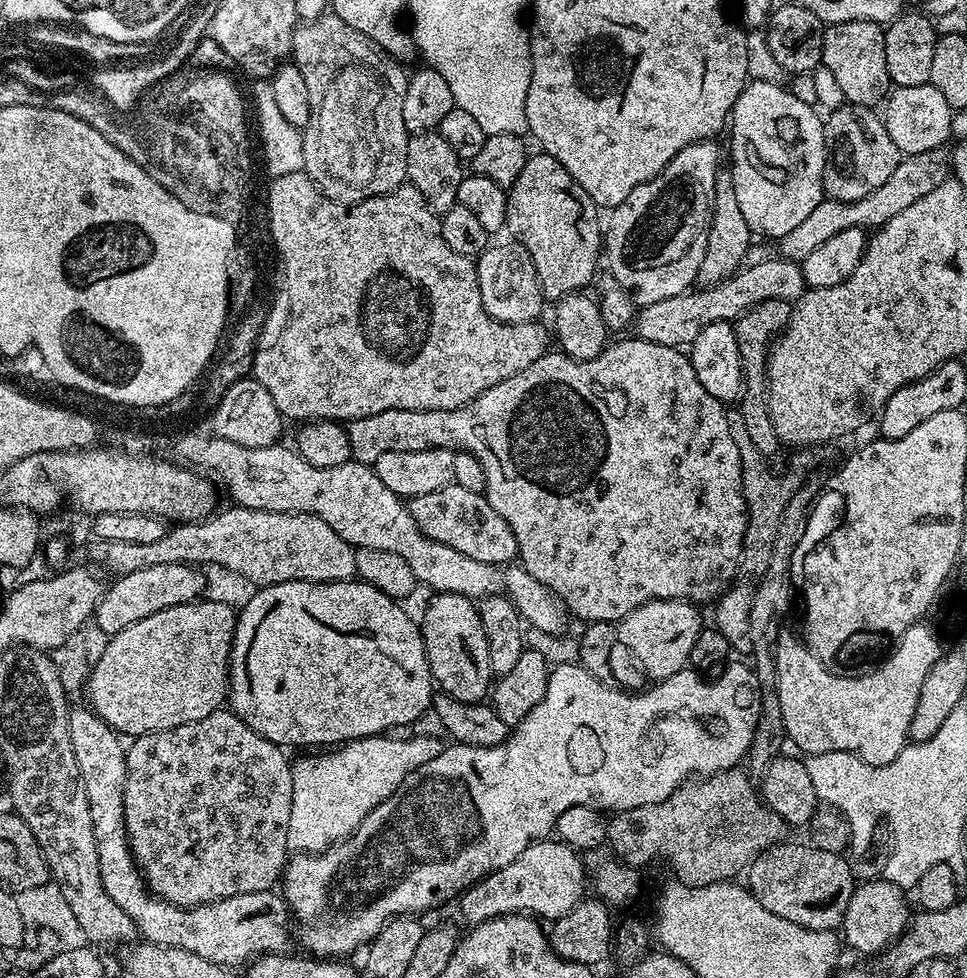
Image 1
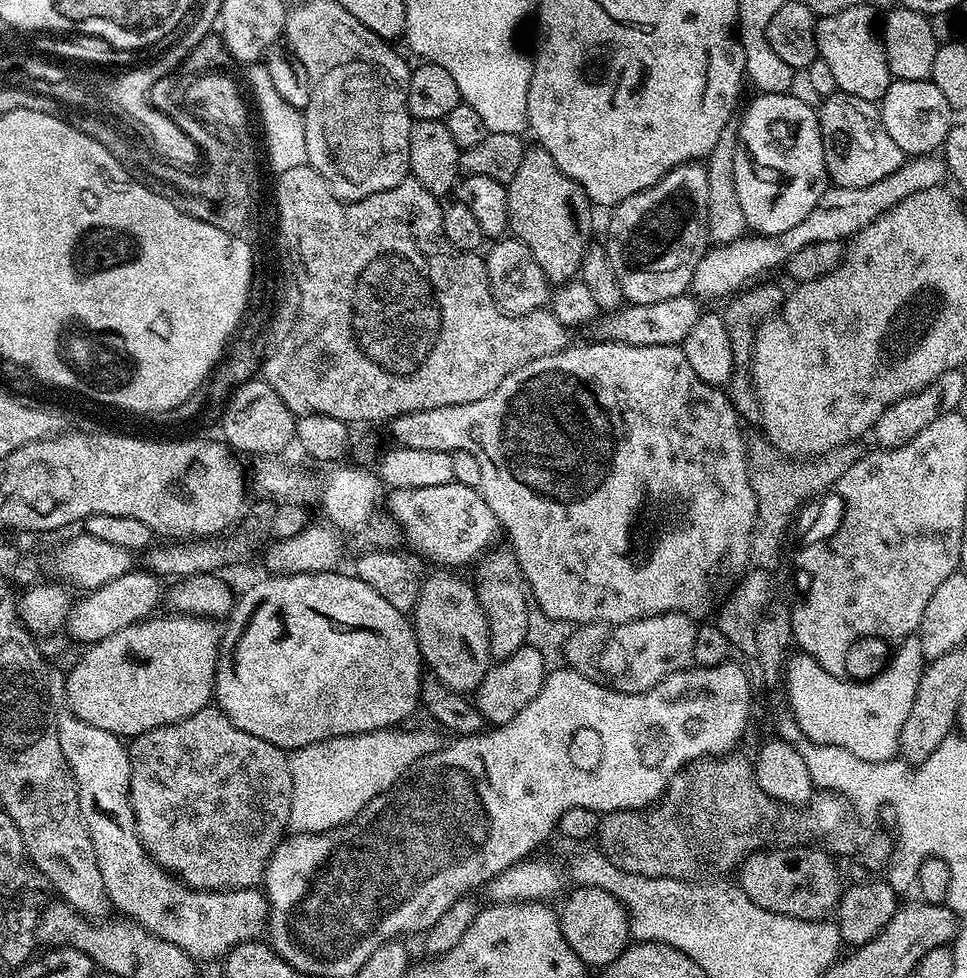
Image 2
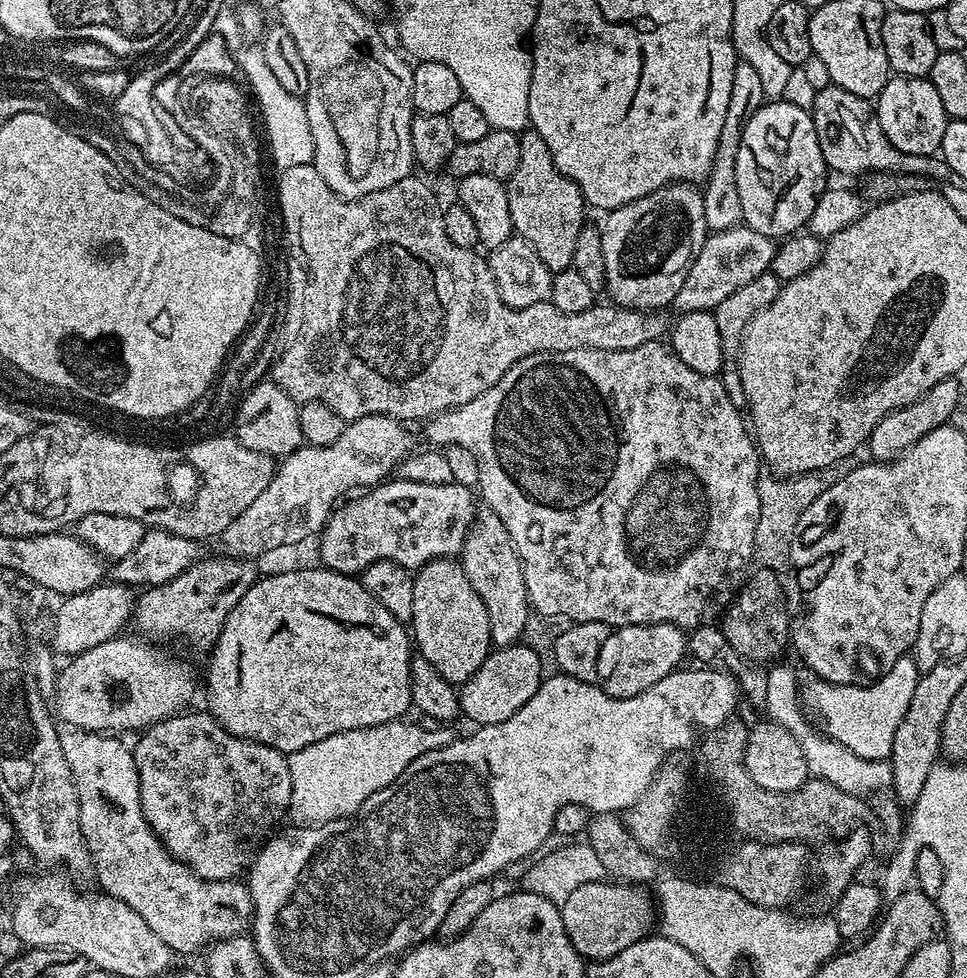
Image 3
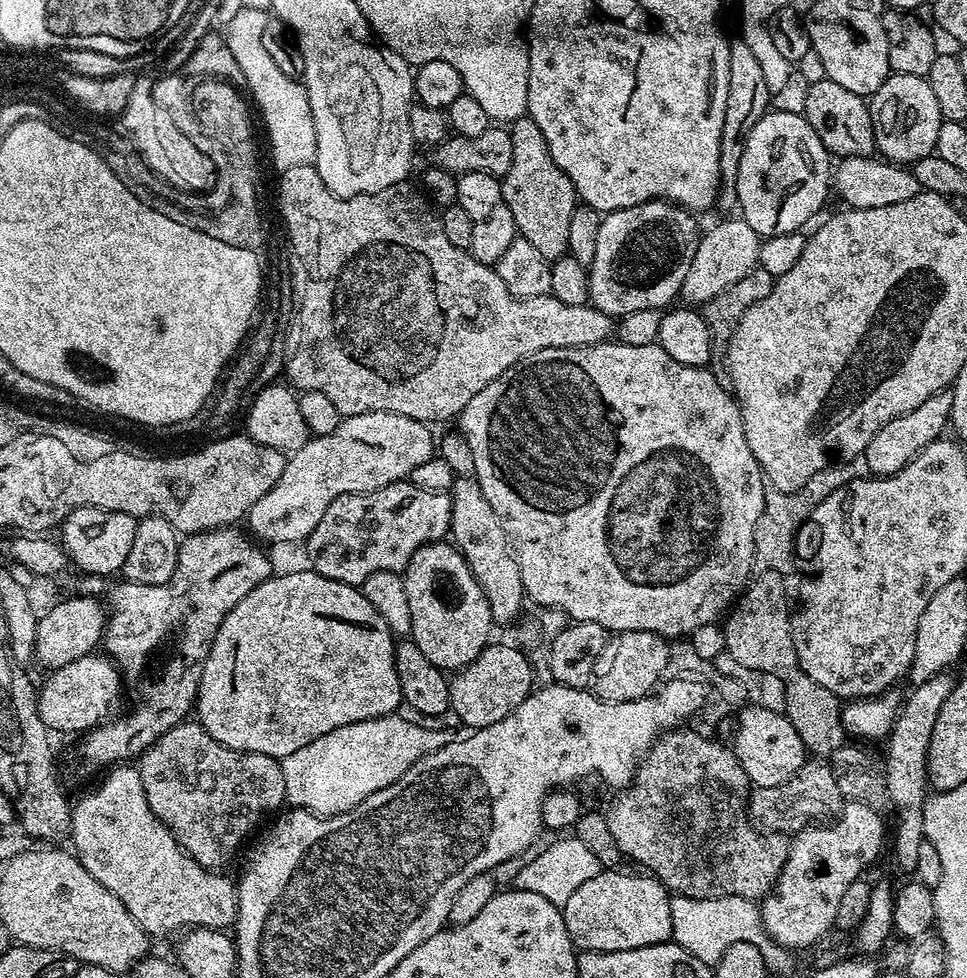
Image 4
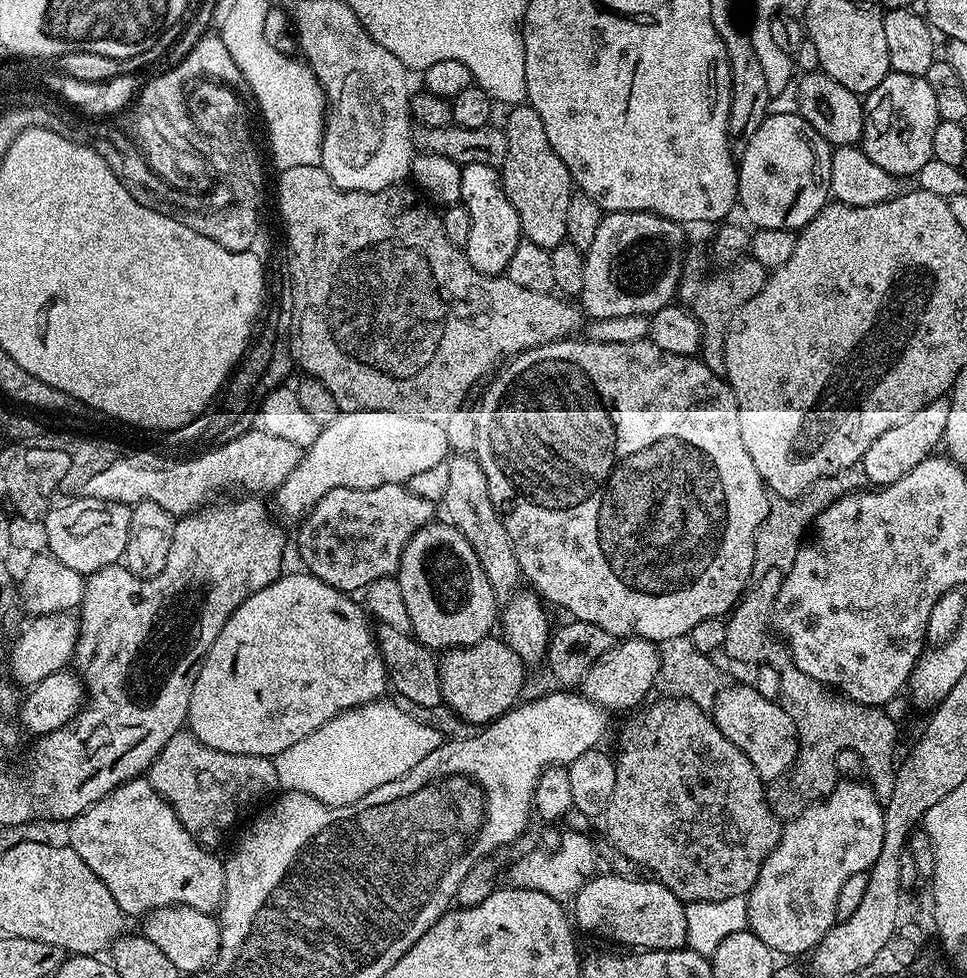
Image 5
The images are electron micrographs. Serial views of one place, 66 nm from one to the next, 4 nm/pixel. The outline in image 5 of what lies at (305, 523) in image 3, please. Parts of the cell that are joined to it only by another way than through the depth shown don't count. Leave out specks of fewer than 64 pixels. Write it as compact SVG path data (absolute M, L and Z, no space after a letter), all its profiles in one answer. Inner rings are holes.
M348 411L321 427L318 438L303 451L298 465L290 472L282 486L276 489L274 499L281 514L299 521L307 512L329 493L338 488L373 489L374 486L406 484L408 480L433 466L445 463L451 448L443 424L430 423L424 418L413 418L397 411Z

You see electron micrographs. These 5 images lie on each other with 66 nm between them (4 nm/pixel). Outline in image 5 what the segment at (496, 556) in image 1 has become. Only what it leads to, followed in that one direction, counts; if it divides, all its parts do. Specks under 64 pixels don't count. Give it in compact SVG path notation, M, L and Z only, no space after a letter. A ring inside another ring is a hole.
M404 484L330 490L299 525L296 544L304 559L303 567L339 592L359 593L370 582L399 572L406 542L418 529L433 523L435 512L437 515L438 508L433 501L418 498Z

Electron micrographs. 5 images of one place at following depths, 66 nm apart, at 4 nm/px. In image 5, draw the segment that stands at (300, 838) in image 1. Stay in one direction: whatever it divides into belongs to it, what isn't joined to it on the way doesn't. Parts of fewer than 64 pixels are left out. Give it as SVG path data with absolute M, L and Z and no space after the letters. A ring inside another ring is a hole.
M388 698L346 710L326 722L326 726L314 730L314 734L306 734L302 742L294 742L290 750L282 750L282 754L274 757L276 783L283 791L310 794L310 798L318 798L318 802L330 806L358 802L370 790L402 778L426 754L440 748L439 727L423 724L418 716L398 710Z

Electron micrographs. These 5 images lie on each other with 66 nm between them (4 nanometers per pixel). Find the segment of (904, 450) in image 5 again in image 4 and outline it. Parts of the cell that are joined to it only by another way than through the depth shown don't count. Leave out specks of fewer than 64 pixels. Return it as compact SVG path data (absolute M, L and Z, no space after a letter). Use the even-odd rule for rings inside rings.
M945 390L934 394L934 398L926 398L926 402L922 402L922 406L910 410L910 414L902 414L890 422L886 422L886 426L882 426L882 430L878 430L878 434L874 434L874 438L870 438L870 446L866 446L862 457L865 469L872 476L898 474L898 470L905 468L917 454L926 450L926 446L930 446L930 442L939 440L945 435L944 427L949 427L951 419L951 391Z

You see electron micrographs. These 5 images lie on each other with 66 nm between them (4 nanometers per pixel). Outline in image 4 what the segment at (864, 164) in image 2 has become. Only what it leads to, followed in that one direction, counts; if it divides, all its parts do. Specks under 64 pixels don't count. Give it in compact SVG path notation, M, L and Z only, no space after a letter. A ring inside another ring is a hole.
M825 78L822 82L810 84L806 93L806 104L803 112L804 117L810 122L814 134L822 142L822 146L829 154L836 158L845 156L872 156L876 152L876 139L872 129L872 114L870 104L867 99L858 94L850 94L843 86L838 86L838 82Z

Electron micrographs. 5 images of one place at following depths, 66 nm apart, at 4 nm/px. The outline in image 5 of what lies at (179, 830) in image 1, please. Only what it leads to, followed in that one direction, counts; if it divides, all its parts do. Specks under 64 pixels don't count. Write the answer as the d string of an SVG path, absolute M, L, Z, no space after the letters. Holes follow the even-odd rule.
M187 730L176 732L174 738L162 746L148 767L146 778L156 793L172 807L184 829L209 850L215 849L215 844L222 843L224 835L236 823L239 825L278 788L276 766L269 757L226 754L198 742L198 738Z

